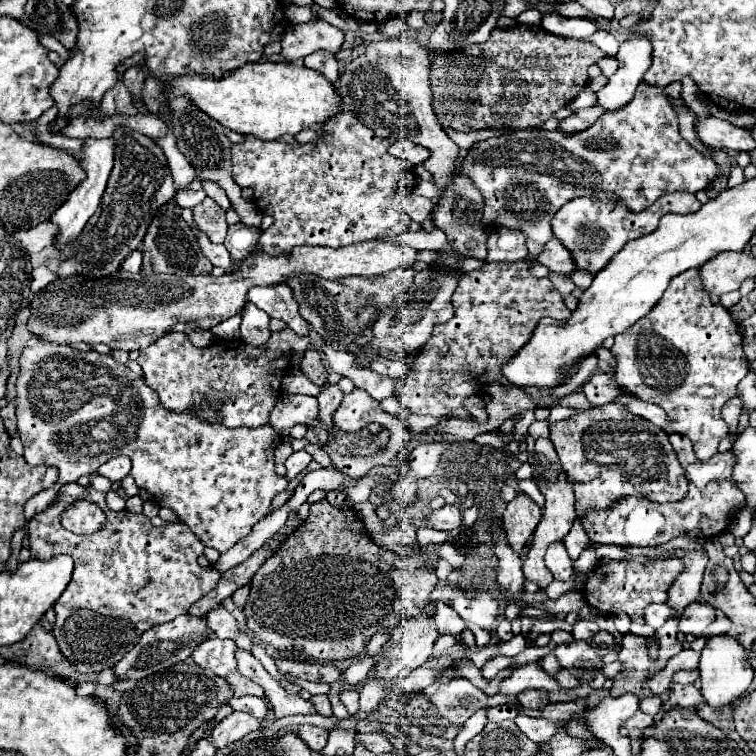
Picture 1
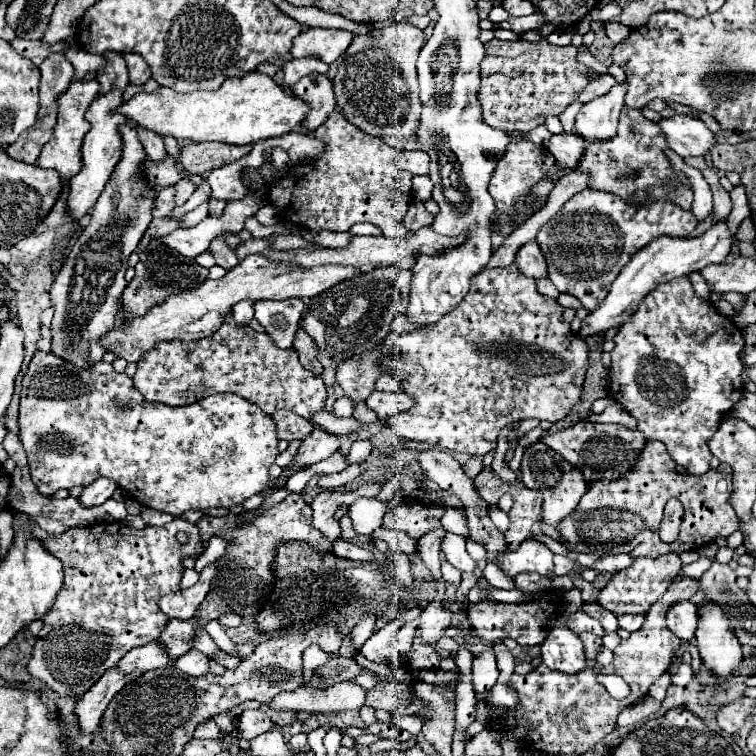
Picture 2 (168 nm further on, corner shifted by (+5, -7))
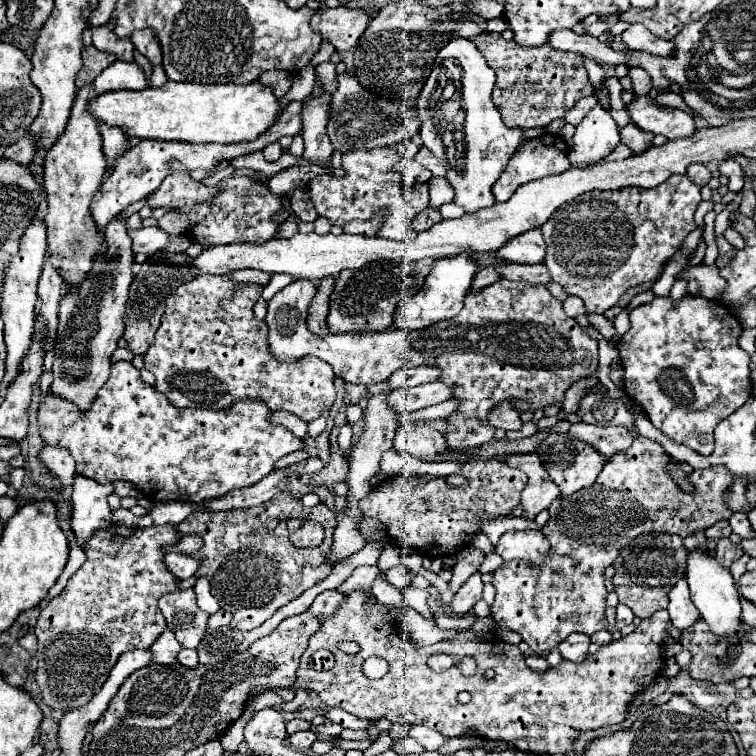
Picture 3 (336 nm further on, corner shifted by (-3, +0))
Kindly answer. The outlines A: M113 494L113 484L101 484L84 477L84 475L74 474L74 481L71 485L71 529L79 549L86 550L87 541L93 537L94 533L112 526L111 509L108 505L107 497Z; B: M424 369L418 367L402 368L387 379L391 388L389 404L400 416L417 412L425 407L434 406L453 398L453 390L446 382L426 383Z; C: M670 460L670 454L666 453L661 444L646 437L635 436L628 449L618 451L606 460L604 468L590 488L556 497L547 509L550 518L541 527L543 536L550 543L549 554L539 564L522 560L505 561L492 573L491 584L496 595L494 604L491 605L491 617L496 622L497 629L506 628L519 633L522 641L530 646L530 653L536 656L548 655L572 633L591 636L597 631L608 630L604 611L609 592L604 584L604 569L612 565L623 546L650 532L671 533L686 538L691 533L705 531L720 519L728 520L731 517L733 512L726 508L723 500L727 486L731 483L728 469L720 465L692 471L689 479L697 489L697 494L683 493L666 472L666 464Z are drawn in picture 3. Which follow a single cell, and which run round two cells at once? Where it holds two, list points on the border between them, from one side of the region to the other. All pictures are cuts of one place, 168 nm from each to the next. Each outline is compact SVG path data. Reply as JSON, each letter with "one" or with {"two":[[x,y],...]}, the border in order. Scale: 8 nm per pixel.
{"A":"one","B":{"two":[[419,385],[406,385],[391,390]]},"C":"one"}

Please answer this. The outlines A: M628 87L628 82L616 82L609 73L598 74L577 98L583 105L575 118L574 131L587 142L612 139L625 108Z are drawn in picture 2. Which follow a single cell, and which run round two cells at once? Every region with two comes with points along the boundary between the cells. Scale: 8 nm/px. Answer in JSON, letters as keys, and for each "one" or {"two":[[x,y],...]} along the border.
{"A":{"two":[[615,81],[606,93],[593,97],[583,103]]}}

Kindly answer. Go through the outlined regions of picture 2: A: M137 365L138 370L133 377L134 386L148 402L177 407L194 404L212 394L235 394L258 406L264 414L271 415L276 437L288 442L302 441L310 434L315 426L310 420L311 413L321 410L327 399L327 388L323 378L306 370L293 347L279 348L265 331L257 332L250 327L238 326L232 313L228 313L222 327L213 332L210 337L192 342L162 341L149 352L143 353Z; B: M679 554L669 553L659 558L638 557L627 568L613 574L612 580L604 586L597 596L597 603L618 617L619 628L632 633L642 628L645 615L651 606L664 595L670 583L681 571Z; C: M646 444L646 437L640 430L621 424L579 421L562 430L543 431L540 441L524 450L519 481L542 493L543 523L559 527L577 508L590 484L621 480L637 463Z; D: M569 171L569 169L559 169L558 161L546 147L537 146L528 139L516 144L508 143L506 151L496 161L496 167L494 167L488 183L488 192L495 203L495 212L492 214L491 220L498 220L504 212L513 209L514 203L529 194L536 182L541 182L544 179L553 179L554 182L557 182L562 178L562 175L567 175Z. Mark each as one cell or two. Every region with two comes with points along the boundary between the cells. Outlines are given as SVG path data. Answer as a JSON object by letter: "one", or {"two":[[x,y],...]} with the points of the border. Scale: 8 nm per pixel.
{"A":{"two":[[271,415],[280,408],[287,408],[309,419]]},"B":{"two":[[645,614],[627,613],[618,617]]},"C":{"two":[[540,441],[571,463],[589,484]]},"D":"one"}

